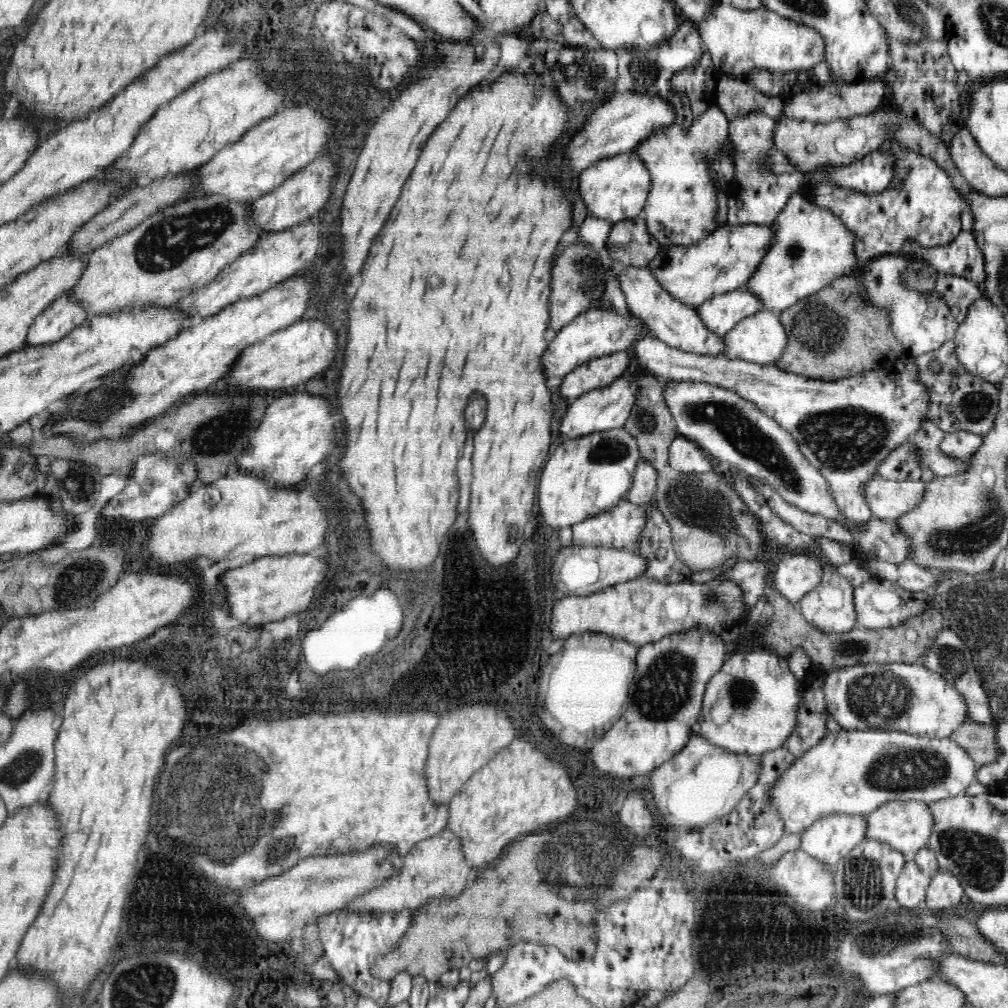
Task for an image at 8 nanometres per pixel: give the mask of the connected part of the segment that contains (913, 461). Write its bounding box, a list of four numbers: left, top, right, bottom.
[876,442,922,481]

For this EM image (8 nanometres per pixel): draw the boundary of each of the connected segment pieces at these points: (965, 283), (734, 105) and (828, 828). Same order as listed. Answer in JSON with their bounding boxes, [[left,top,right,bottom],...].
[[936,275,985,323],[715,74,785,122],[799,813,866,872]]

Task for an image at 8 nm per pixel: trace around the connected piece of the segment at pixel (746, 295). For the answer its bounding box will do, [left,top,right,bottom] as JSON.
[696,288,761,337]

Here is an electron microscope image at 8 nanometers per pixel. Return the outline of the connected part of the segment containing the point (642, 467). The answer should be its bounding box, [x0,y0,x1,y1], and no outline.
[626,457,657,505]

